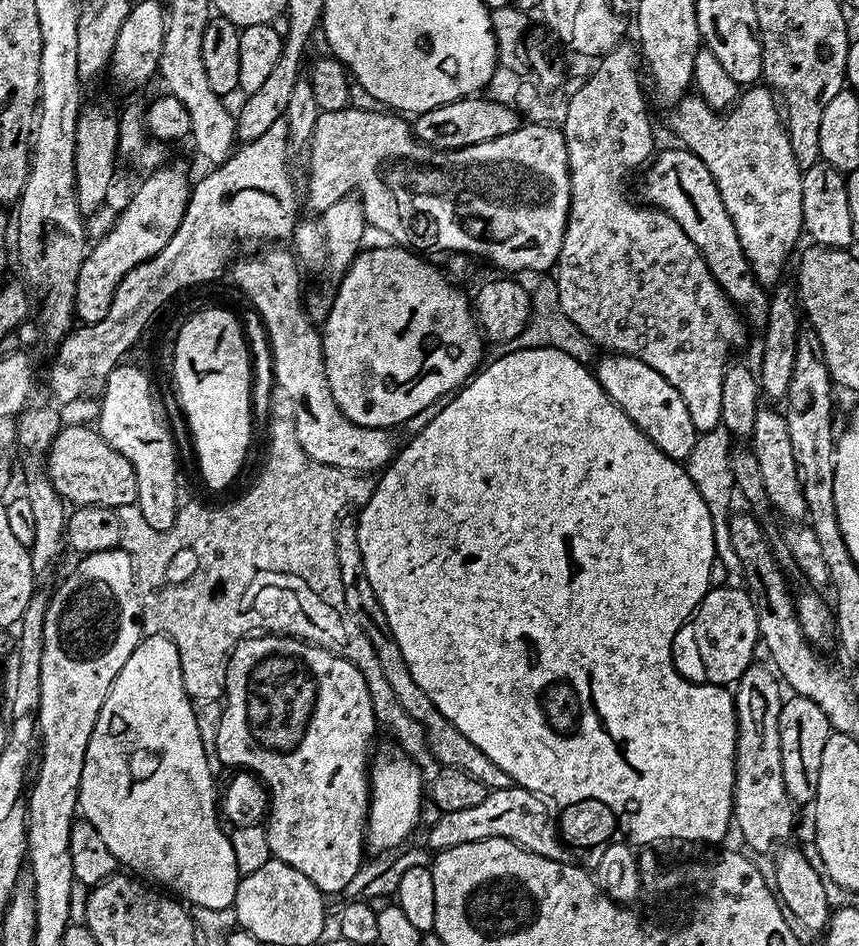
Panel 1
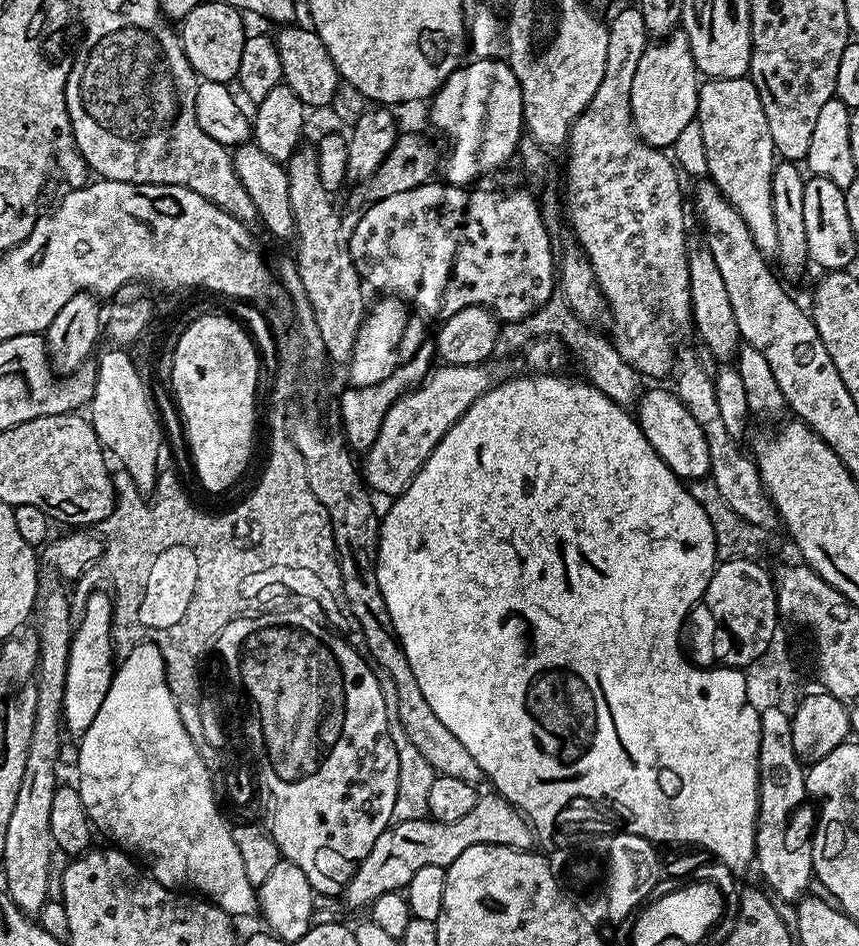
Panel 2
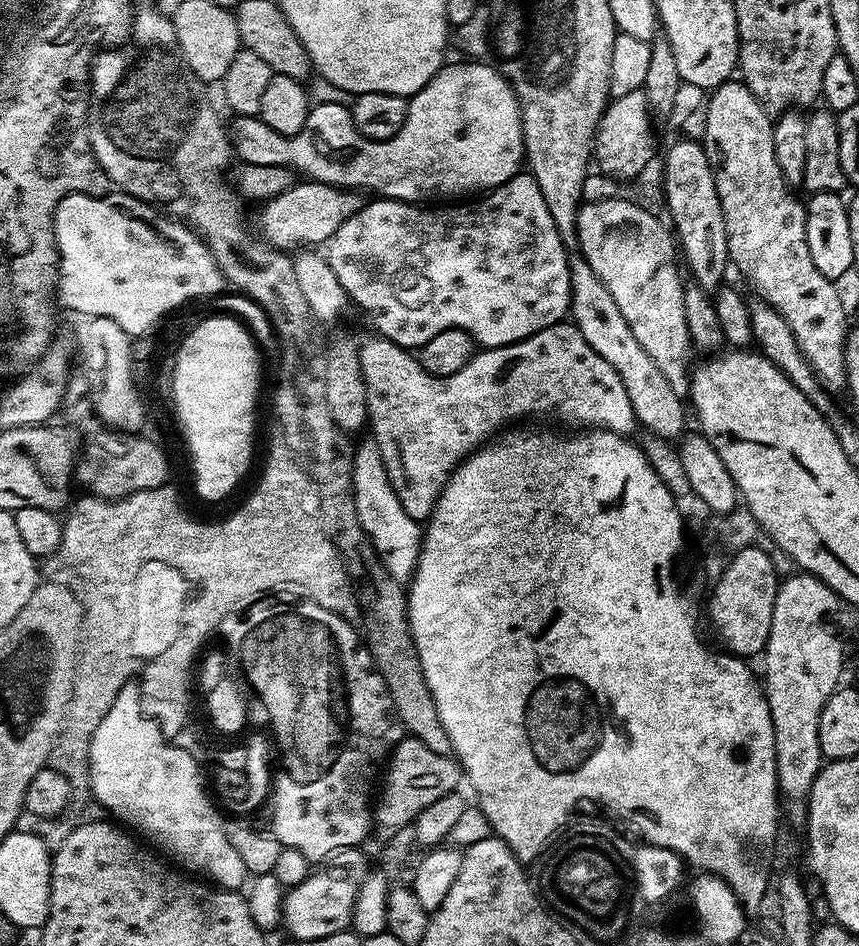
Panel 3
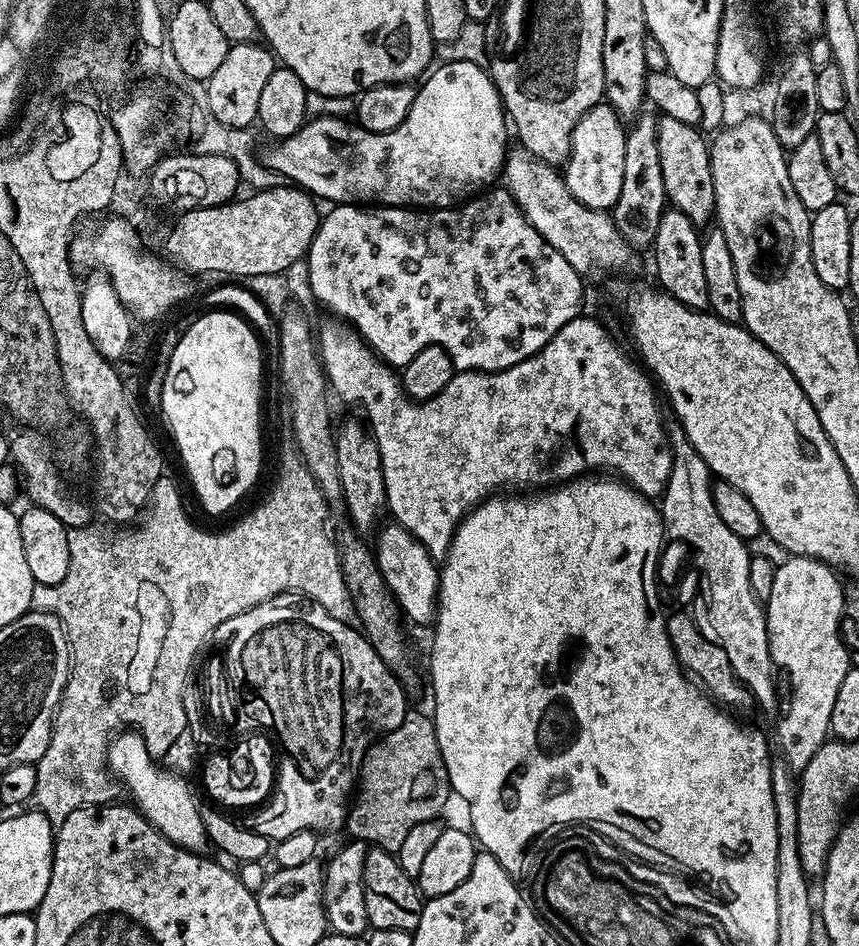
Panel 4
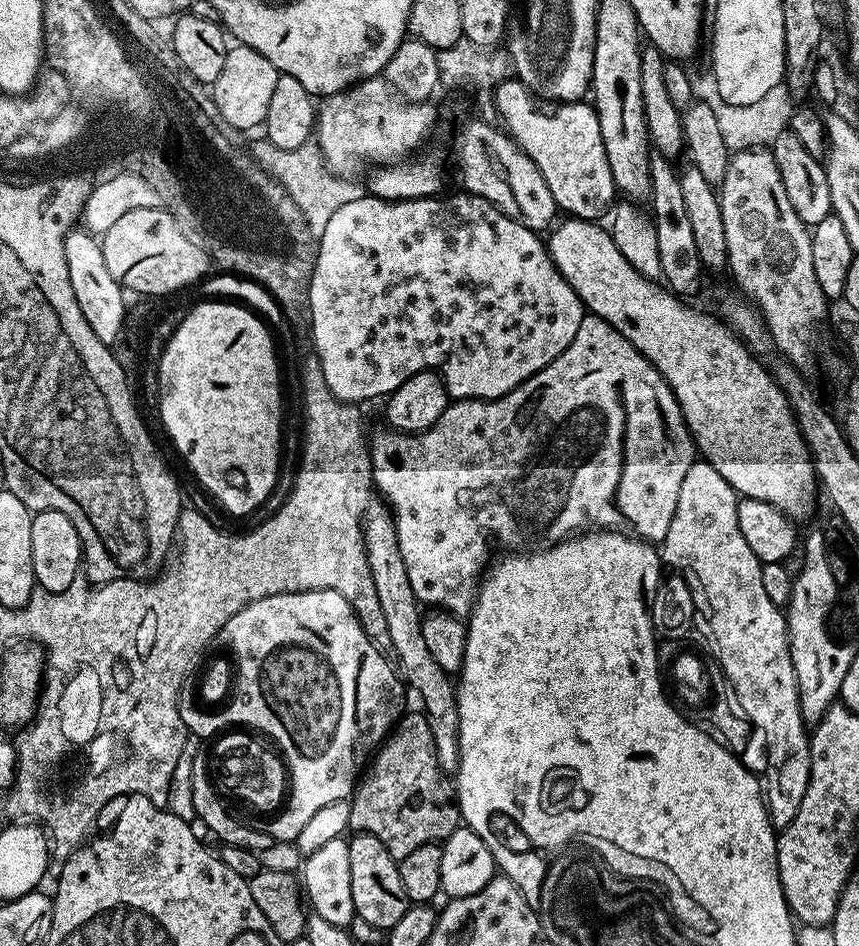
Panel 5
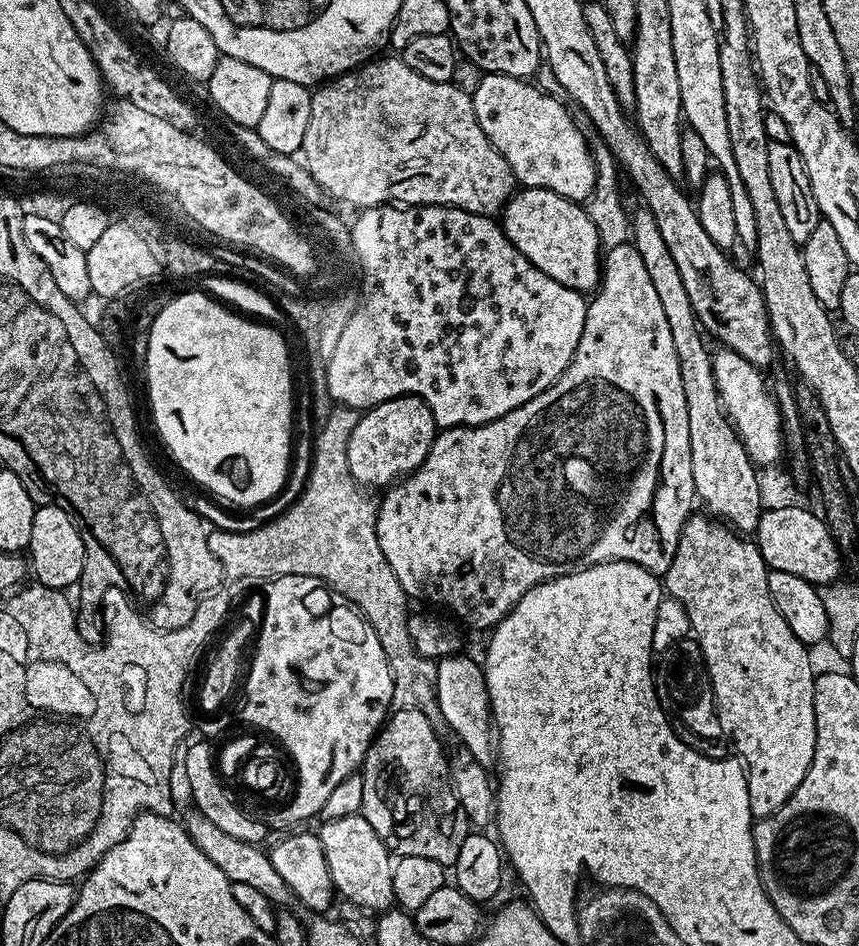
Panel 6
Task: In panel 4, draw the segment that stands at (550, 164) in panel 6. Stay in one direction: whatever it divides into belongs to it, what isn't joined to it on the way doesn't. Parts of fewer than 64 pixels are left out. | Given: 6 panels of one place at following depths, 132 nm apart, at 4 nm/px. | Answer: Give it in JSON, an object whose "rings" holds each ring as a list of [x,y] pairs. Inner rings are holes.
{"rings":[[[601,102],[574,126],[568,159],[562,165],[562,177],[571,194],[583,206],[611,210],[616,207],[618,194],[622,194],[622,170],[626,166],[626,124],[607,102]]]}

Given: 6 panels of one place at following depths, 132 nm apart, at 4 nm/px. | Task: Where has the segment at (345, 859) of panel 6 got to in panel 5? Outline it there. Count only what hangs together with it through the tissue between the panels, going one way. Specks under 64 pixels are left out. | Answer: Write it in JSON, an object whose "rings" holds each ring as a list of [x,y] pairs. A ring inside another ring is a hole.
{"rings":[[[368,832],[353,835],[348,840],[350,852],[350,887],[354,893],[354,910],[357,917],[372,928],[387,930],[399,922],[410,906],[406,886],[402,886],[400,865],[394,857]]]}

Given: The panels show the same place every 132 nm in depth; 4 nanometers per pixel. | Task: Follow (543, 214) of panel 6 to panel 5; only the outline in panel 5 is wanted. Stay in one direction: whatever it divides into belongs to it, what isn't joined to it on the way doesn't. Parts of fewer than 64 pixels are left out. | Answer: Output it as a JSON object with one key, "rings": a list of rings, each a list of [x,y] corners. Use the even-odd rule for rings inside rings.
{"rings":[[[564,218],[551,229],[550,235],[547,237],[546,247],[548,253],[552,256],[554,266],[562,274],[562,278],[566,278],[566,282],[574,290],[574,294],[578,294],[580,303],[591,315],[602,318],[606,322],[610,322],[610,326],[614,326],[614,330],[618,330],[640,353],[653,364],[654,367],[662,374],[664,381],[670,386],[670,390],[674,394],[674,398],[680,407],[680,413],[684,416],[684,424],[688,428],[688,432],[692,435],[692,443],[695,451],[699,453],[703,459],[708,461],[710,466],[714,466],[714,470],[718,470],[718,474],[722,474],[722,478],[726,478],[726,482],[730,482],[730,486],[741,497],[749,496],[755,500],[768,500],[771,504],[777,506],[782,505],[789,517],[804,516],[808,512],[808,492],[804,489],[804,468],[800,464],[792,464],[792,436],[794,440],[794,417],[792,407],[788,405],[786,394],[778,386],[775,375],[771,371],[768,372],[759,364],[757,353],[753,352],[723,320],[715,315],[707,316],[704,312],[699,312],[696,308],[691,308],[691,303],[685,302],[681,297],[673,294],[667,287],[661,286],[655,279],[644,276],[638,270],[634,270],[634,266],[630,266],[630,262],[626,262],[626,257],[622,255],[622,250],[618,250],[618,246],[614,246],[614,238],[611,231],[607,227],[603,228],[603,223],[593,222],[590,220],[577,220],[575,218]],[[785,480],[786,483],[792,484],[792,488],[788,488],[784,493],[780,493],[780,488],[776,484],[780,484]]]}

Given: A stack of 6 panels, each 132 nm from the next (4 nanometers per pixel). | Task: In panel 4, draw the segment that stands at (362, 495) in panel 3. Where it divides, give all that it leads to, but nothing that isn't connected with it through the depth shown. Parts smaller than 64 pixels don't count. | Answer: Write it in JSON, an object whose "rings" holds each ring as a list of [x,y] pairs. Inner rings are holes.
{"rings":[[[395,522],[386,524],[374,536],[378,570],[386,586],[392,591],[392,596],[396,599],[396,605],[400,607],[401,613],[416,624],[431,625],[436,619],[436,609],[440,599],[440,573],[437,561],[433,560],[426,546],[422,546],[422,542],[411,536],[401,524]]]}

